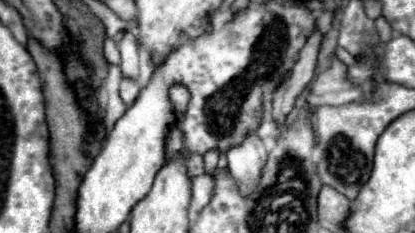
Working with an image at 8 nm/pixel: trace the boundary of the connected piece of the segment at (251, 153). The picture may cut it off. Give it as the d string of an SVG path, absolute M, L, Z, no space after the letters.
M253 133L249 135L239 147L227 151L229 159L229 173L237 181L239 193L243 197L251 195L261 181L263 167L267 163L267 151L261 139Z

